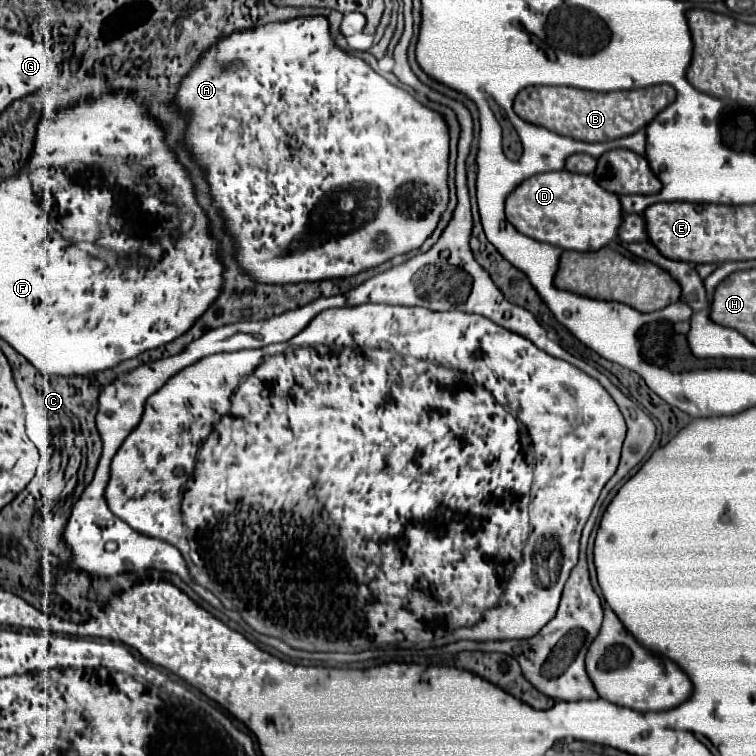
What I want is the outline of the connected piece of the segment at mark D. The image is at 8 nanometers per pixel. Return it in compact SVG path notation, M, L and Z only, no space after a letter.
M550 171L518 185L506 199L506 219L524 235L572 251L598 251L618 239L622 203L618 195L602 189L590 175Z

